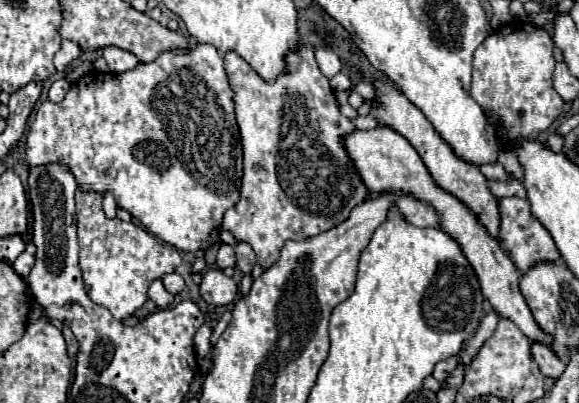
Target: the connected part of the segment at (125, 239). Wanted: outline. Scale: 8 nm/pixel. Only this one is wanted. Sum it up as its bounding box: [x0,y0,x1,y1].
[76,190,180,320]

